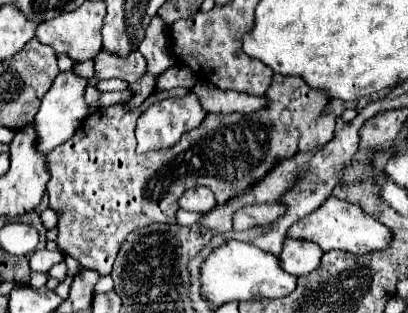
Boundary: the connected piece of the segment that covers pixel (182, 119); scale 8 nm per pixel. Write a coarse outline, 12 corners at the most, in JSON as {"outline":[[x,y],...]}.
{"outline":[[198,96],[148,108],[136,126],[140,154],[178,144],[206,118]]}

